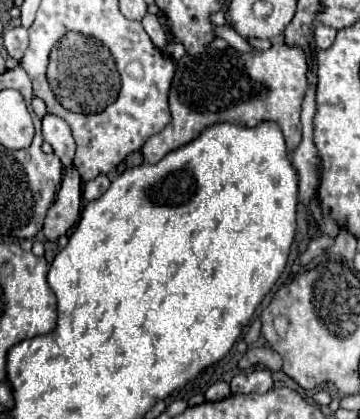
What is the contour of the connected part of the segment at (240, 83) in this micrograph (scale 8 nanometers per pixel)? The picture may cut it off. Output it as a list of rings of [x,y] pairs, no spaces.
[[[281,43],[273,45],[267,51],[255,53],[241,53],[233,47],[227,47],[223,51],[207,49],[199,55],[185,55],[177,61],[175,79],[169,91],[173,121],[161,133],[149,137],[141,153],[147,163],[159,163],[169,151],[187,145],[201,131],[215,123],[257,127],[263,121],[273,121],[281,127],[287,151],[291,155],[301,143],[299,115],[305,91],[307,59],[299,47]]]

